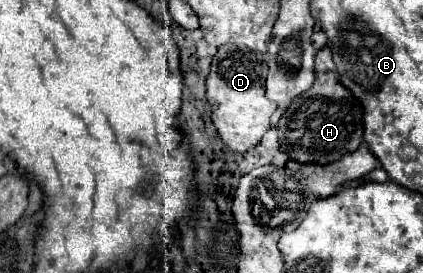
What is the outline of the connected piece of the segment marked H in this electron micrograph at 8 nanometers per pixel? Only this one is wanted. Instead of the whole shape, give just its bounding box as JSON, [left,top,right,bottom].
[278,45,364,163]

